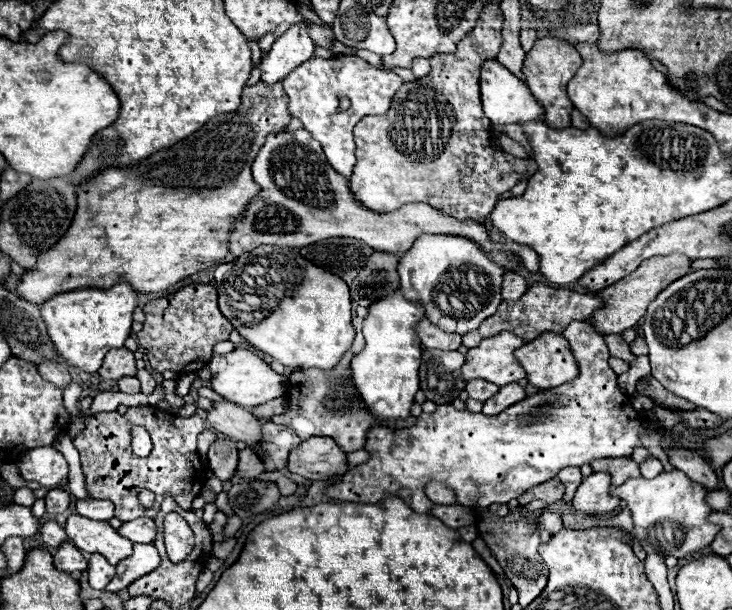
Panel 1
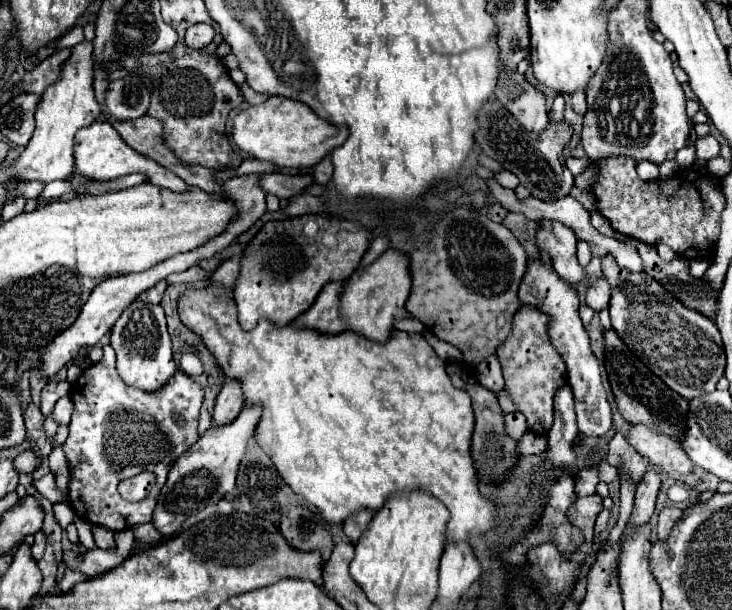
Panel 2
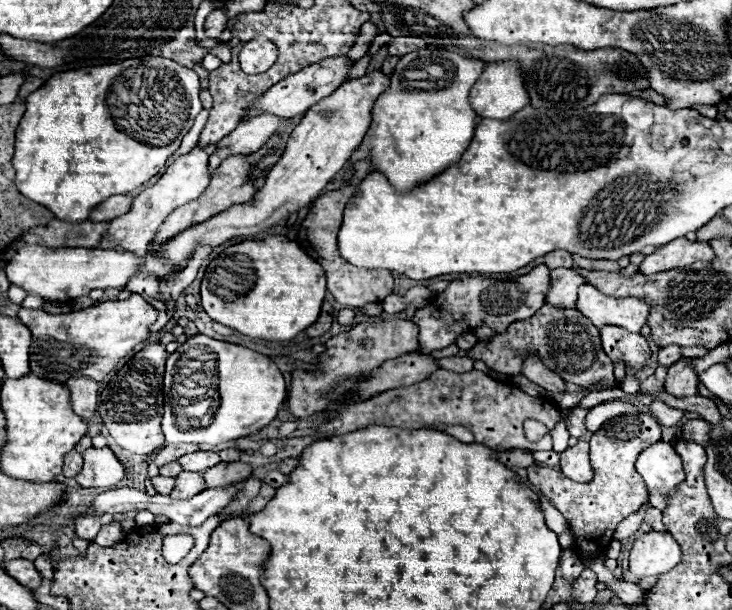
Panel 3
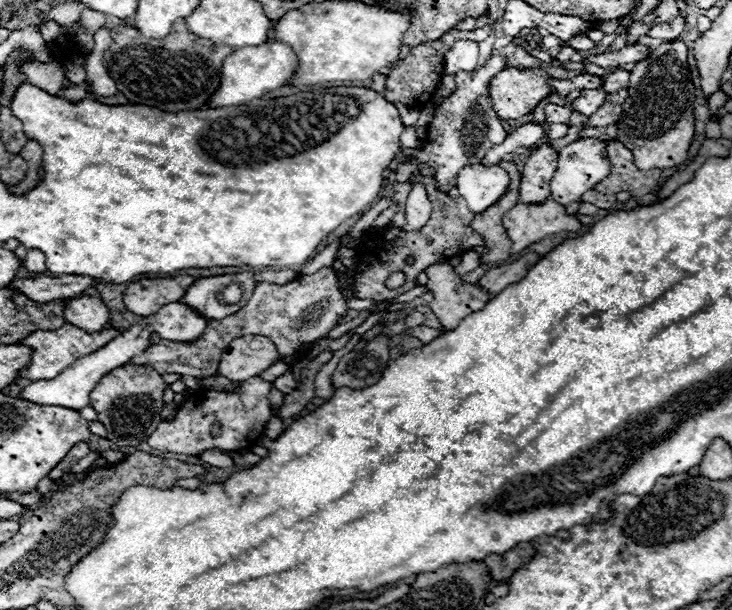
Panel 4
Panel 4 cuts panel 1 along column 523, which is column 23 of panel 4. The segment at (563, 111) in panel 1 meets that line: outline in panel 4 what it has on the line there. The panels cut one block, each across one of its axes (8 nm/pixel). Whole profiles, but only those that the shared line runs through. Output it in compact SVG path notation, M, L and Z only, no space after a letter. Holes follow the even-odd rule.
M28 62L22 66L22 72L26 74L26 82L50 92L58 94L62 90L62 80L64 80L64 70L60 62Z

